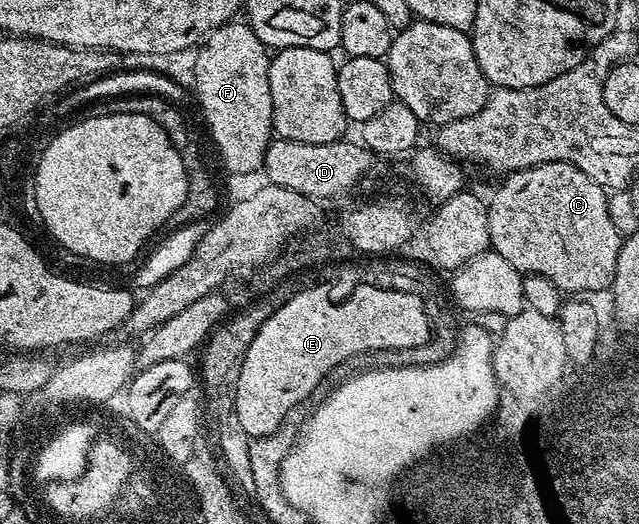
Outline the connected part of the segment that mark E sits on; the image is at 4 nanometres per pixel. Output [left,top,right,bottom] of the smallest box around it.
[235,285,433,439]

